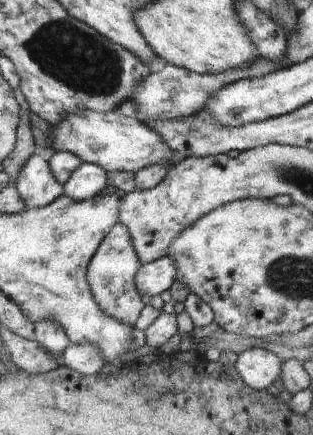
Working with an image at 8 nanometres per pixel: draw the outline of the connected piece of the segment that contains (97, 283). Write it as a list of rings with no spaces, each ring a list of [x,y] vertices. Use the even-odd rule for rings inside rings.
[[[118,223],[113,229],[113,236],[101,244],[101,252],[97,252],[97,260],[93,260],[93,268],[88,268],[89,280],[93,280],[93,291],[97,292],[97,300],[101,300],[101,309],[109,317],[116,317],[119,321],[136,324],[143,302],[133,288],[133,276],[140,269],[139,260],[133,250],[135,242],[131,242],[131,234],[127,228]]]

